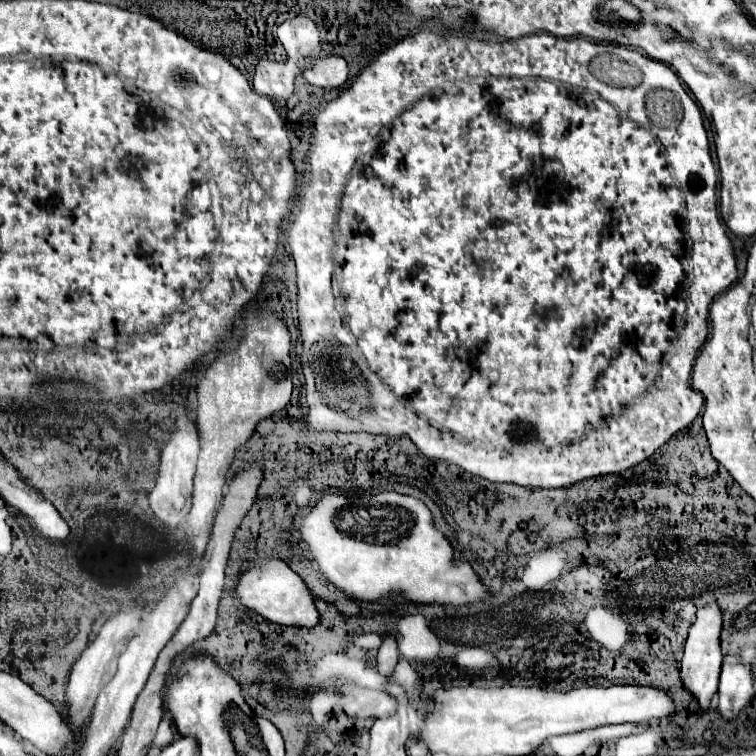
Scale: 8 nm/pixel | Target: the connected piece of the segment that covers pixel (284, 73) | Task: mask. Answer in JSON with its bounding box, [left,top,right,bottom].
[254,59,304,101]

